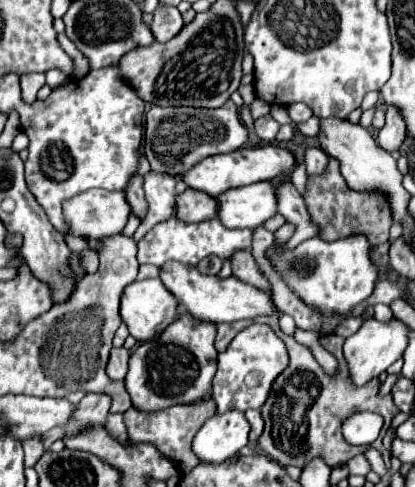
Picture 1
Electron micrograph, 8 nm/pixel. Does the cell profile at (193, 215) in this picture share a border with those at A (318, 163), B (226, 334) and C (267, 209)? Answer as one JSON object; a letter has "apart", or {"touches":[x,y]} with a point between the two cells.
{"A":"apart","B":"apart","C":{"touches":[218,207]}}

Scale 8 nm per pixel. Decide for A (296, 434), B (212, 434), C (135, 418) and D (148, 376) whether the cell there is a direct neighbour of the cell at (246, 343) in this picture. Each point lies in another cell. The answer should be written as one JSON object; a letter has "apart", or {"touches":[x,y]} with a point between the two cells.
{"A":{"touches":[287,355]},"B":{"touches":[231,410]},"C":{"touches":[214,405]},"D":{"touches":[214,374]}}

